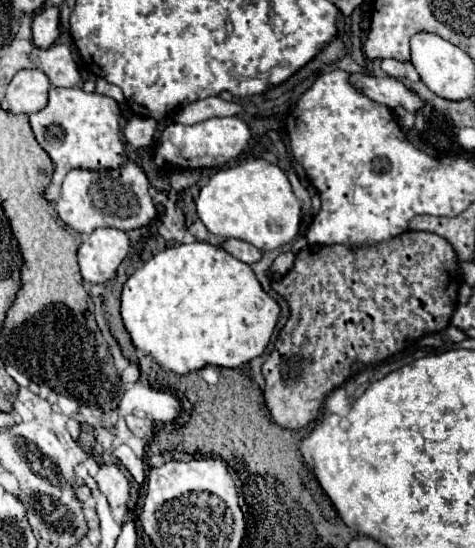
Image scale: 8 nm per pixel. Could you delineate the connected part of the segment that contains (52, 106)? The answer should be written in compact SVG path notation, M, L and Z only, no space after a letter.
M52 87L50 101L44 109L30 115L32 131L56 165L52 185L46 191L46 199L56 203L60 197L60 185L70 169L116 169L126 163L124 145L120 139L118 103L100 93L86 93L80 87Z

